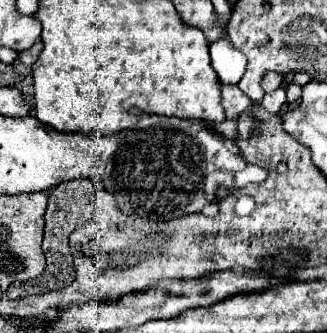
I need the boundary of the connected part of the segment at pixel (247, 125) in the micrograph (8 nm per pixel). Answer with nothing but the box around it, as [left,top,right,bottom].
[238,113,260,139]

